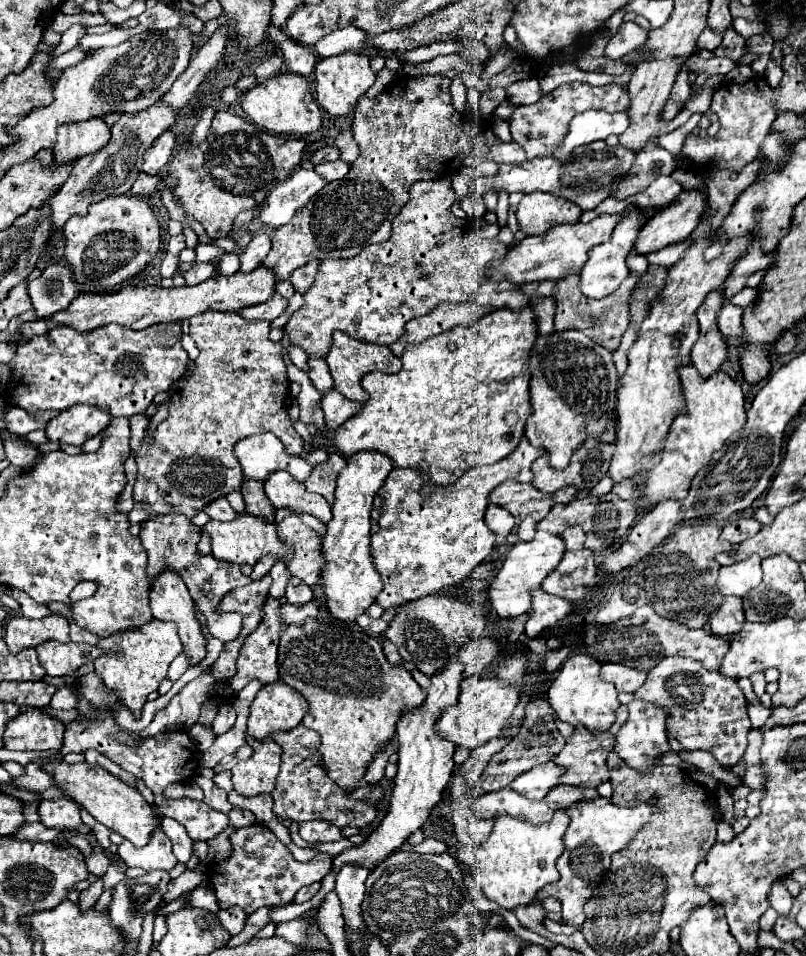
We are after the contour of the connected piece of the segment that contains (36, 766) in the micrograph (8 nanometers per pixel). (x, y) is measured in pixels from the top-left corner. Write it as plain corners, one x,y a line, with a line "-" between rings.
51,760
33,762
33,764
25,766
25,774
21,778
15,778
15,784
17,786
23,786
27,790
33,790
33,792
43,792
43,790
51,788
53,786
51,776
41,770
41,764
45,764
45,762
51,762

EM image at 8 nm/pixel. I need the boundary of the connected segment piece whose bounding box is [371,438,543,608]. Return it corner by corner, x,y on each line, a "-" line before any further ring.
523,438
507,458
491,466
471,468
455,484
435,486
427,496
421,496
423,486
429,484
427,464
419,464
419,468
393,468
377,492
383,506
379,532
371,536
371,558
383,580
377,604
383,608
401,606
461,582
493,552
495,534
485,524
487,496
509,478
529,482
531,464
541,454
541,448
531,446
529,440

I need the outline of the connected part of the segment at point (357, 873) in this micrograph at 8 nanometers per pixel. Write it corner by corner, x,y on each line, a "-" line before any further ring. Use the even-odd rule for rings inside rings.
345,864
337,874
335,892
341,900
345,930
347,928
355,928
359,932
363,930
363,920
359,920
359,904
363,902
367,874
369,870
359,864

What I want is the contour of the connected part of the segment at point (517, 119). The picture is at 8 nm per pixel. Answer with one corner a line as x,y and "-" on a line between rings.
581,82
573,84
561,84
553,92
545,94
539,104
531,106
519,106
509,118
513,140
525,150
527,160
533,160
535,156
553,156
553,148
563,136
567,134
567,128
571,124
571,118
575,114
583,114
587,110
603,110
603,112
621,112
629,108
629,96
625,86
619,84
607,84
607,86
589,86

